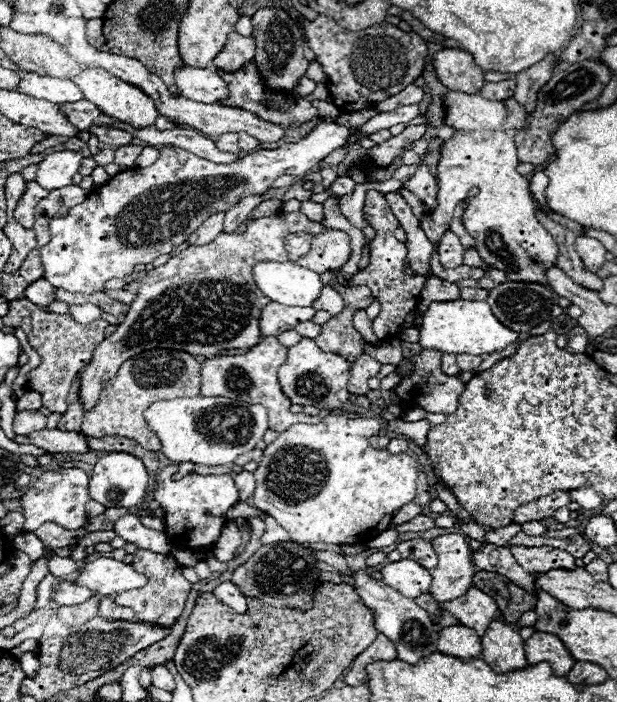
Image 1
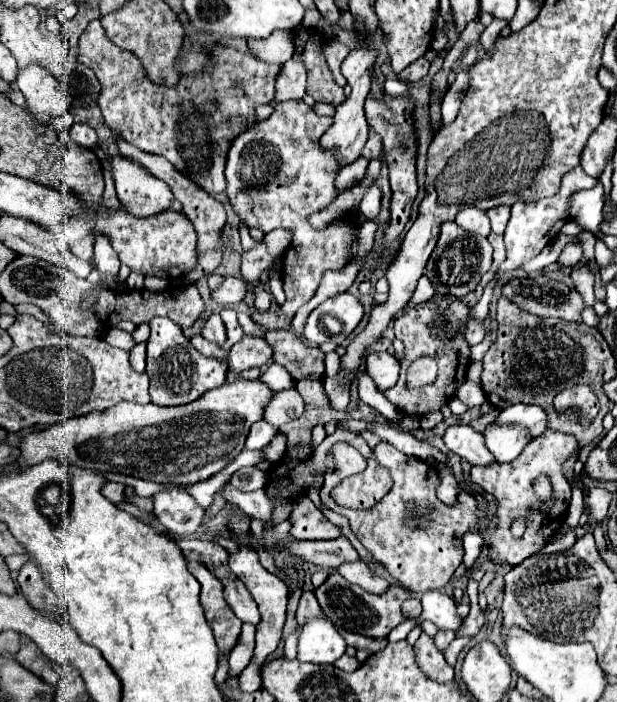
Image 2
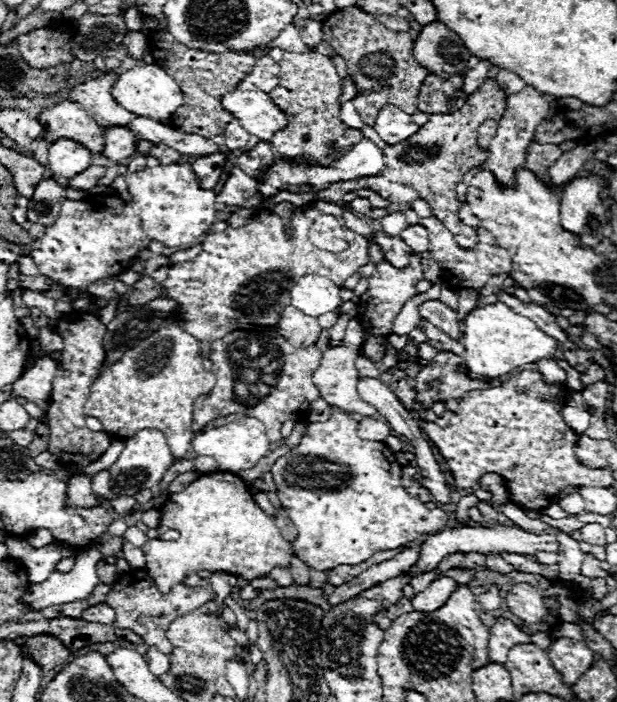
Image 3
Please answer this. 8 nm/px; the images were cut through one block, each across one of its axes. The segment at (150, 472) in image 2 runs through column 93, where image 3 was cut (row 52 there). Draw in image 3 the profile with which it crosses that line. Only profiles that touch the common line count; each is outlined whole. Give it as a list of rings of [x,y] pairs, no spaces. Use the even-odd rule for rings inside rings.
[[[432,22],[420,30],[412,56],[432,74],[446,78],[466,72],[470,52],[446,24]]]

